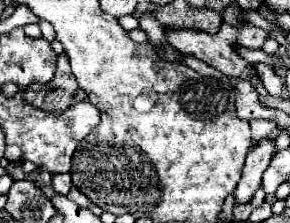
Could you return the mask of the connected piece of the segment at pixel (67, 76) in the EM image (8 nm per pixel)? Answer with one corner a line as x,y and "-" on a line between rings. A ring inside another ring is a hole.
59,57
59,65
55,71
53,81
49,81
45,87
33,85
29,91
25,91
27,103
33,103
35,107
41,107
45,111
63,111
73,103
85,101
85,91
77,85
75,75
69,67
67,57

